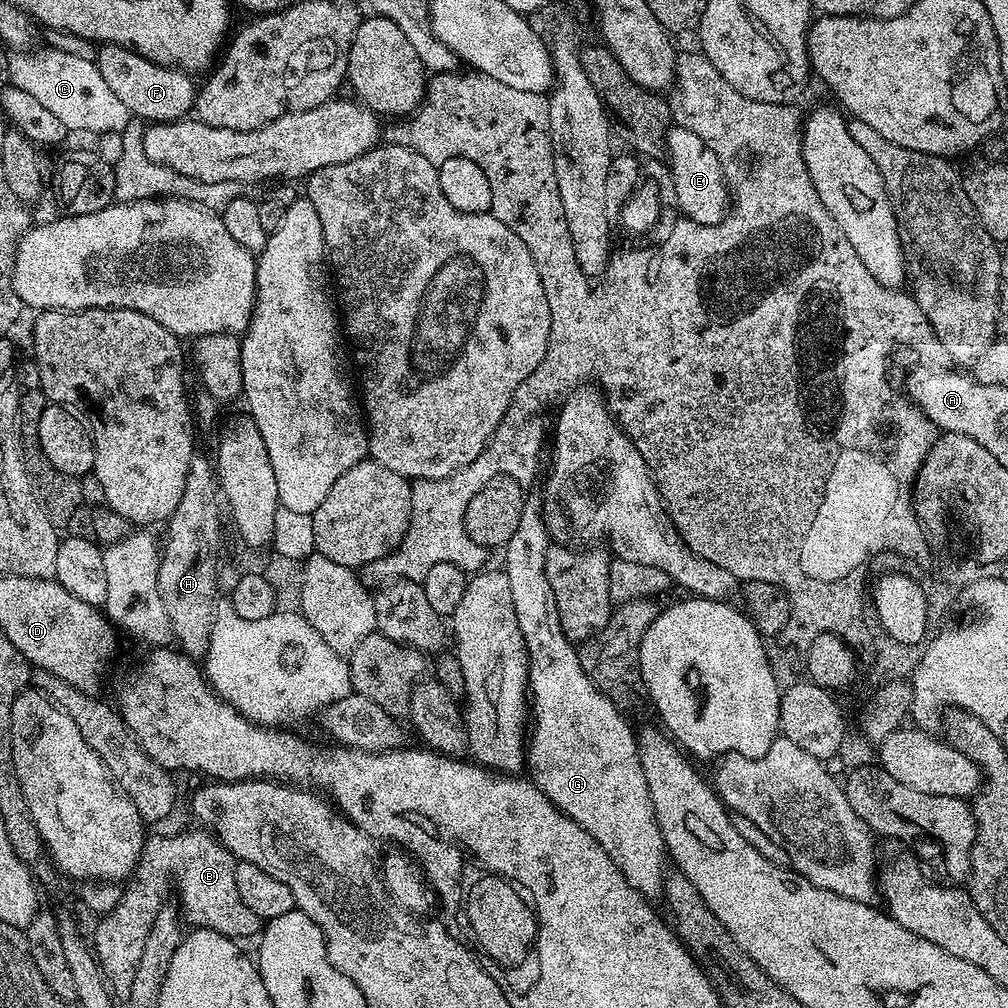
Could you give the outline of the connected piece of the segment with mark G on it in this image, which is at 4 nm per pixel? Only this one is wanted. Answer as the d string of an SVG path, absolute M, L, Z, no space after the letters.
M529 495L524 502L524 509L522 510L522 518L518 518L518 530L514 530L514 535L511 536L510 542L505 544L502 549L502 555L504 555L504 564L502 564L502 571L506 574L506 582L510 582L510 594L514 598L514 614L518 614L518 630L522 634L522 642L524 643L524 650L528 655L528 695L530 697L530 731L527 733L526 736L526 772L527 775L530 777L533 784L535 784L536 788L542 792L550 800L555 808L558 811L564 813L564 815L569 816L571 820L574 821L578 826L582 826L582 830L586 830L586 834L590 834L590 838L594 838L594 842L598 842L598 846L602 846L602 850L606 850L606 854L610 856L612 861L614 862L614 866L618 868L620 873L626 878L626 882L628 885L631 886L635 892L640 893L641 896L644 897L645 900L652 902L655 901L655 896L658 897L663 893L664 890L664 877L666 875L666 867L664 868L664 860L666 864L666 849L664 846L664 839L662 838L662 834L660 833L660 827L658 826L658 822L656 821L656 815L654 814L654 810L652 809L652 803L650 802L650 792L648 787L646 786L646 776L642 774L642 768L640 766L640 756L636 753L636 739L634 737L634 730L632 732L631 728L624 722L623 718L620 716L622 715L621 709L617 708L615 704L612 703L611 700L608 699L607 696L601 694L596 688L596 685L593 684L592 678L589 672L589 669L586 667L585 661L584 664L580 661L580 656L576 653L577 645L566 638L566 634L562 630L562 622L558 618L558 606L554 606L554 592L550 590L550 580L546 578L546 554L548 553L548 549L550 547L550 537L548 534L548 527L544 525L544 514L542 511L542 500L539 495L532 496Z

